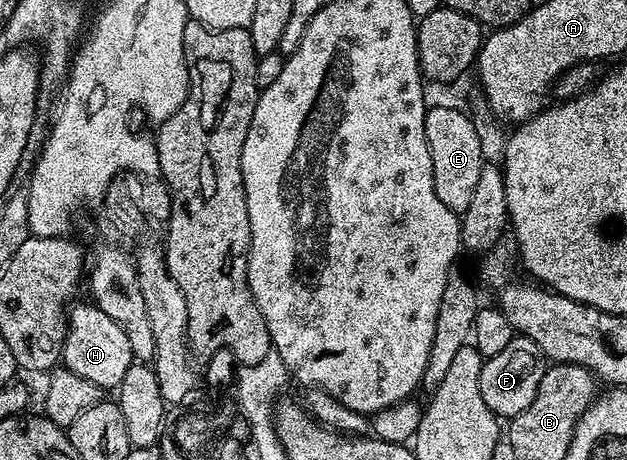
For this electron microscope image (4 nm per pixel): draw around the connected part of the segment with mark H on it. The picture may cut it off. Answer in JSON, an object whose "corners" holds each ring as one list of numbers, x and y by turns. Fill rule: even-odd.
{"corners":[[93,303,70,306,67,318,67,338,63,341,62,364,73,375,99,385,100,388,111,391,125,379,125,371,133,364,129,339,125,339,125,331,105,315]]}

